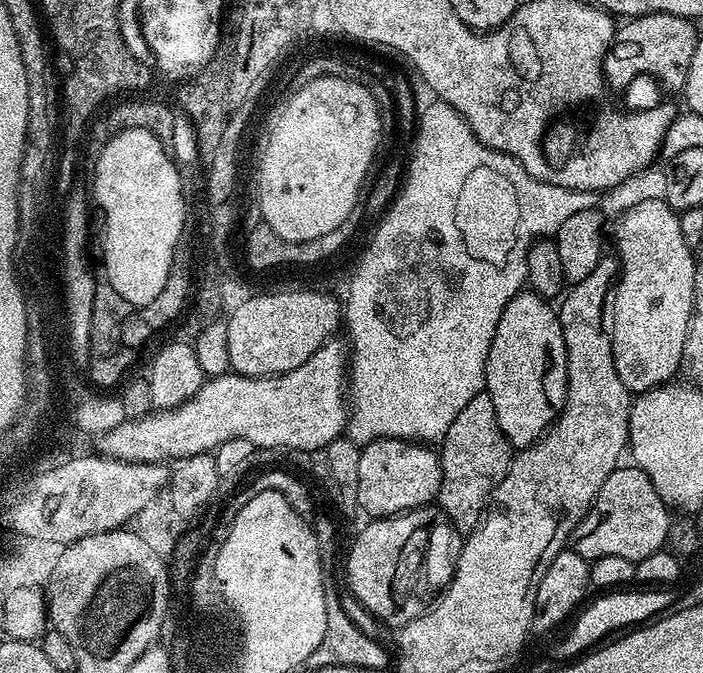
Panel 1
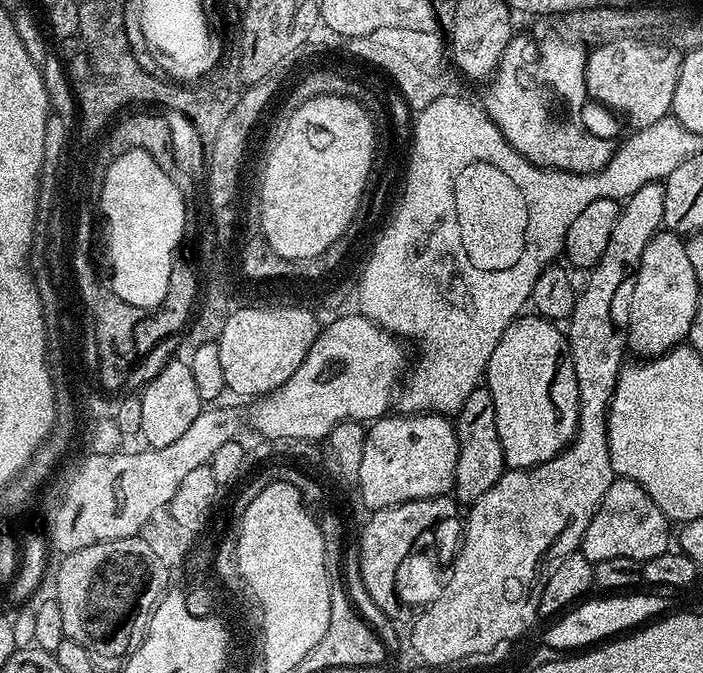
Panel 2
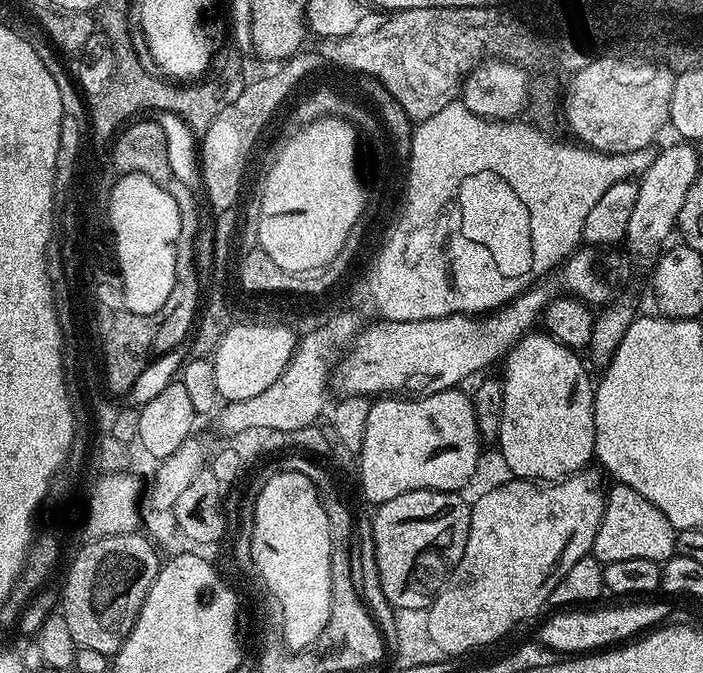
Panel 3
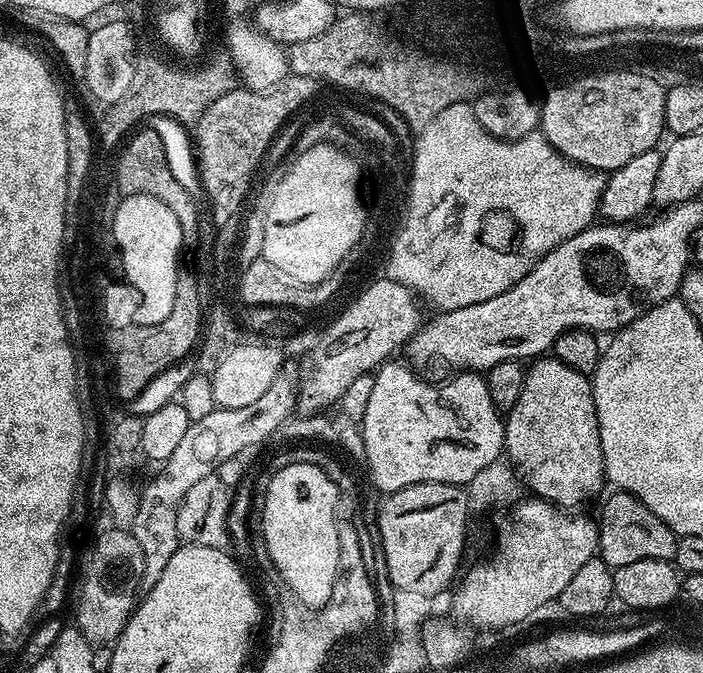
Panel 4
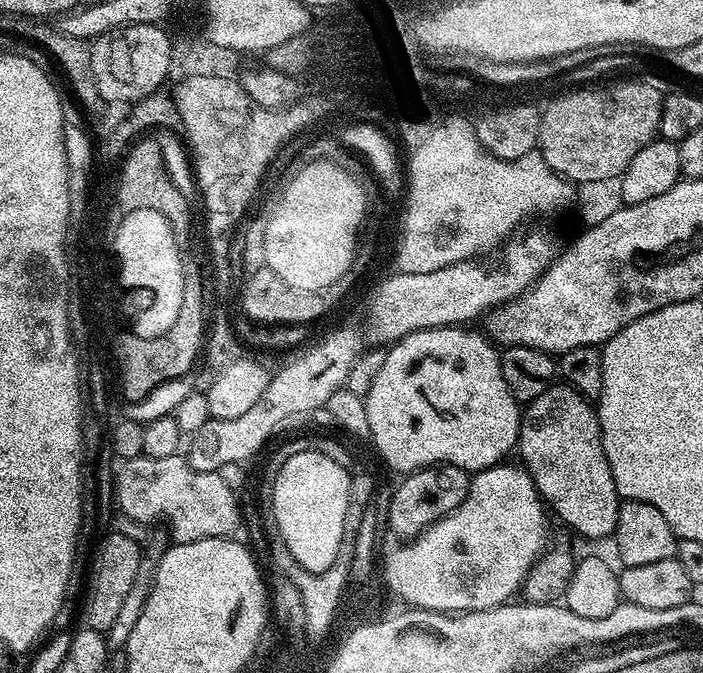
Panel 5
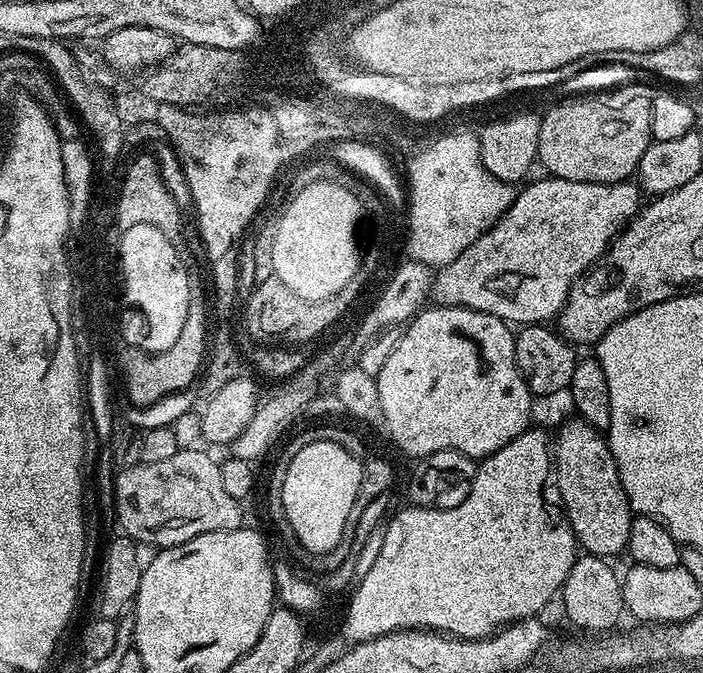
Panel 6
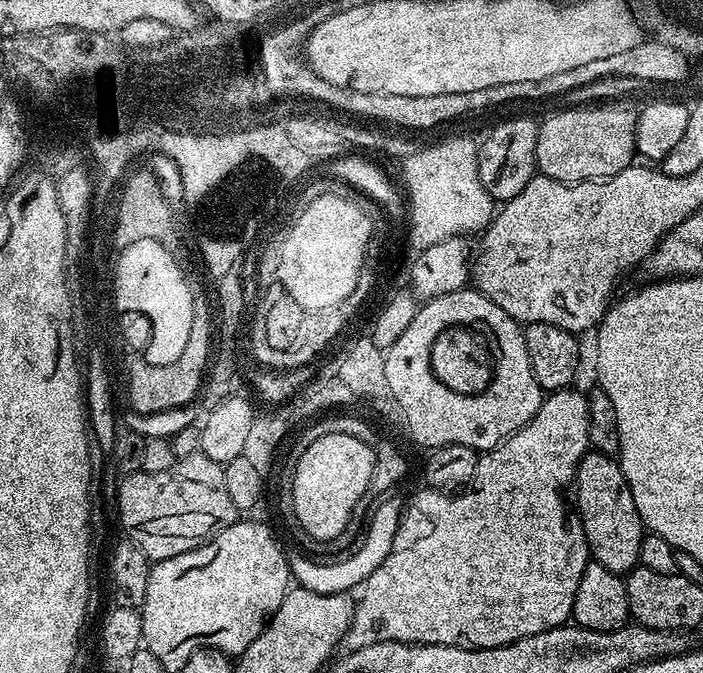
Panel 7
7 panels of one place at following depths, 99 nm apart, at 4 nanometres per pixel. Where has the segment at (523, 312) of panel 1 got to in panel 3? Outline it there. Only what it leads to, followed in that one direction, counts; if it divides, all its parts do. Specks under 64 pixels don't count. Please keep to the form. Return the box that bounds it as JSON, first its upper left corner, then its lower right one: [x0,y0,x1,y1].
[498,330,596,482]

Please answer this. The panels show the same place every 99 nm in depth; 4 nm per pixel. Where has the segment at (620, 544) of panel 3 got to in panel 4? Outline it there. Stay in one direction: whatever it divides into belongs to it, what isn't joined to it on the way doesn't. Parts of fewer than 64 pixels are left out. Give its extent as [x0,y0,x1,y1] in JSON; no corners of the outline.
[598,490,678,570]

